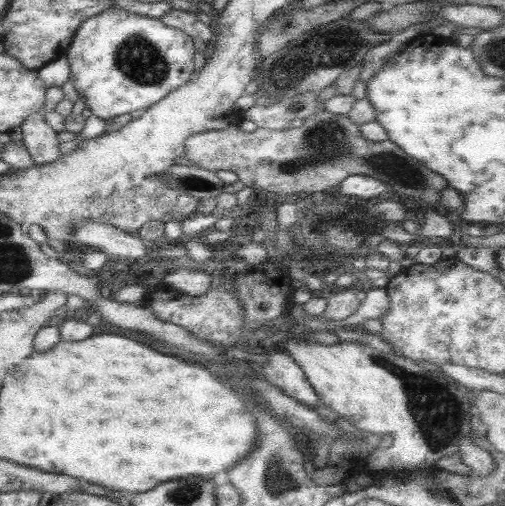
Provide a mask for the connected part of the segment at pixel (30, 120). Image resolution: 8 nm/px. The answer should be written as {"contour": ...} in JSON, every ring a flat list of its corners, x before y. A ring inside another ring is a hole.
{"contour":[[42,112,27,115,16,129,36,166,59,158,57,133,44,122]]}

